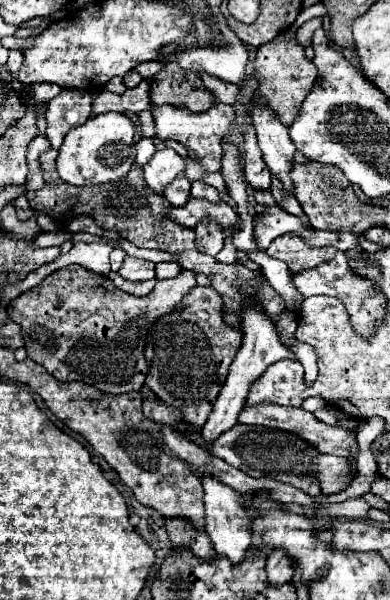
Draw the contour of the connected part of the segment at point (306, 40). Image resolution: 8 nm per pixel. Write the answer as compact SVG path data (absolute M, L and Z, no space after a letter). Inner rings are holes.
M319 17L303 23L303 25L297 29L297 41L299 41L301 45L311 45L311 37L313 37L315 29L321 27L321 23L323 23L323 19L319 19Z

